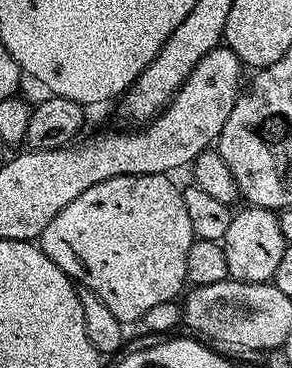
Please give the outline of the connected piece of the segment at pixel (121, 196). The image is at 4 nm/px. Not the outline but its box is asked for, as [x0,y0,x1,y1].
[39,175,195,325]

